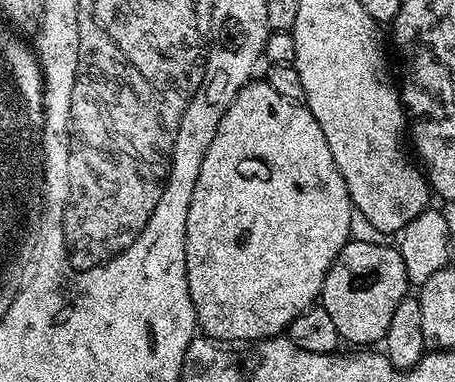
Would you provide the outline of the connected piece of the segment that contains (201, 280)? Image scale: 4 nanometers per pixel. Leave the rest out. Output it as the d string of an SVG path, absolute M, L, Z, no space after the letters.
M266 79L248 81L243 90L229 103L217 127L217 135L213 135L213 143L209 143L209 151L205 151L205 159L201 159L201 171L197 175L197 183L193 187L193 199L189 203L189 215L185 223L185 271L198 328L206 336L214 337L215 340L224 343L254 343L265 337L280 336L290 327L293 319L297 319L297 315L301 315L320 300L325 275L337 259L339 252L347 246L351 236L352 210L351 196L345 187L345 179L341 179L341 171L337 171L337 163L333 163L333 151L329 151L329 143L325 143L325 131L321 131L321 123L313 119L306 104L281 99L281 95L277 95L277 91L269 87Z

